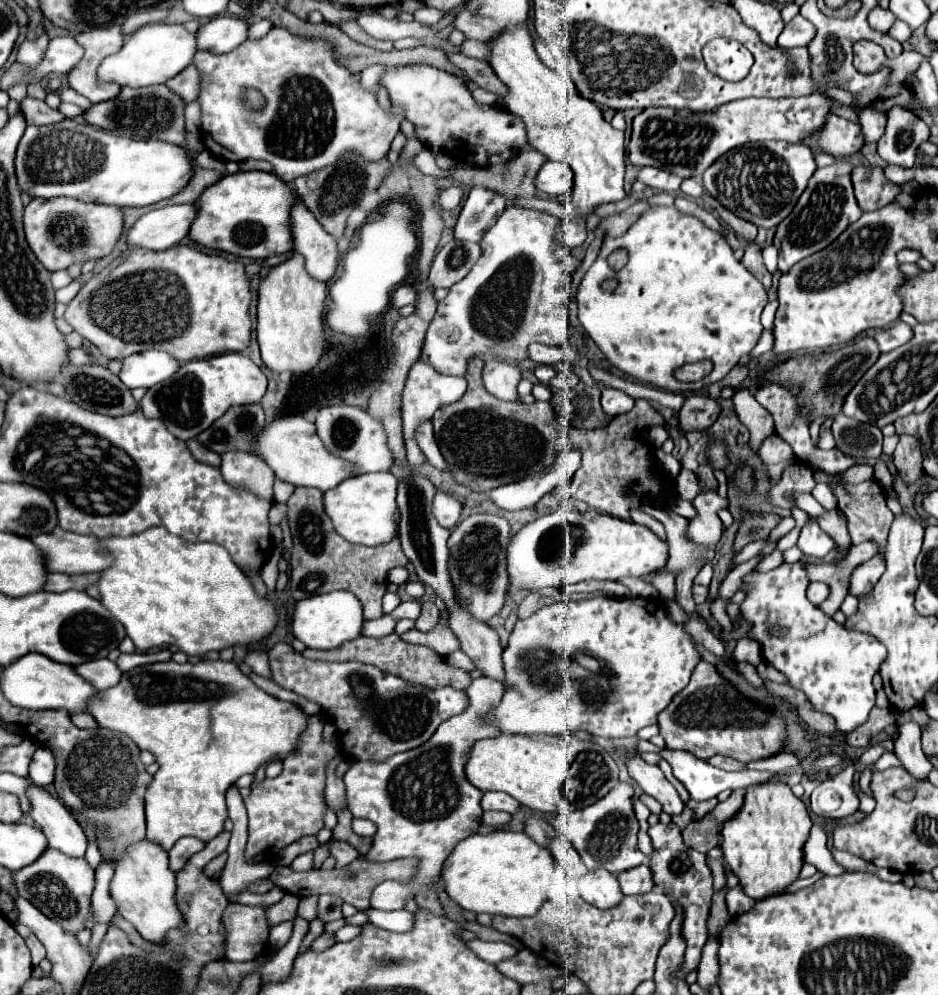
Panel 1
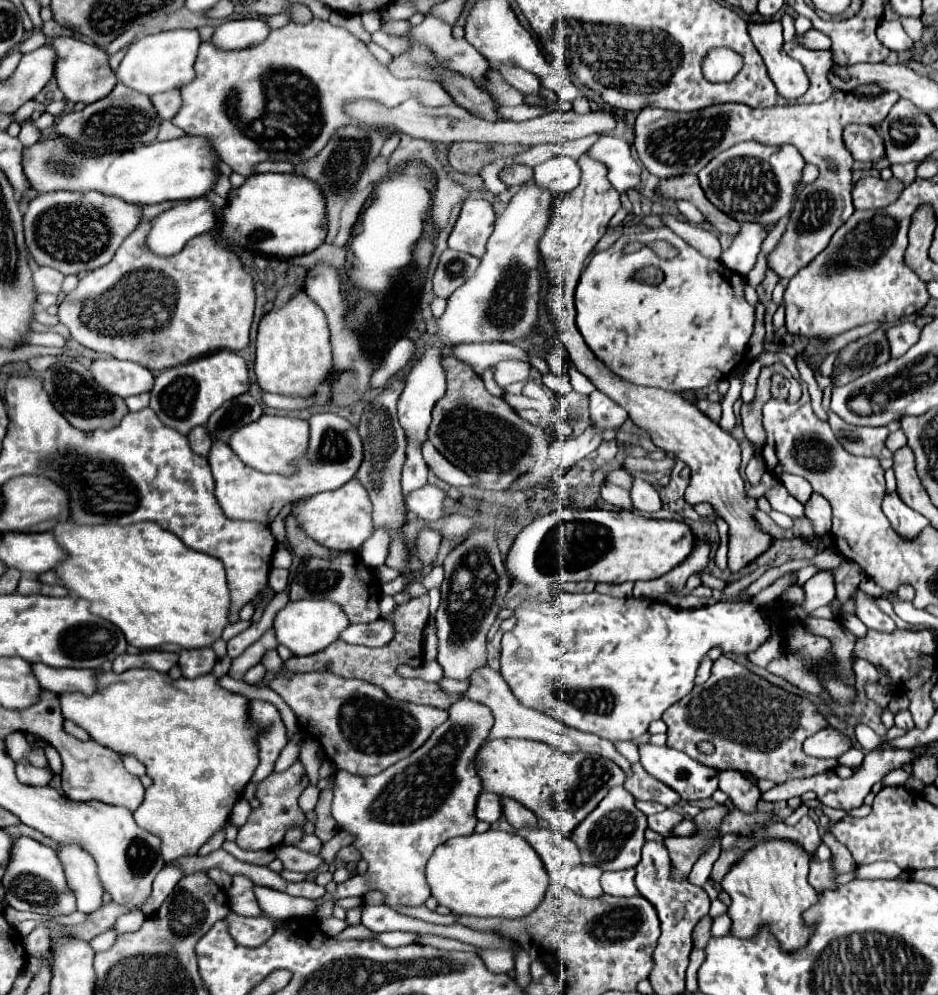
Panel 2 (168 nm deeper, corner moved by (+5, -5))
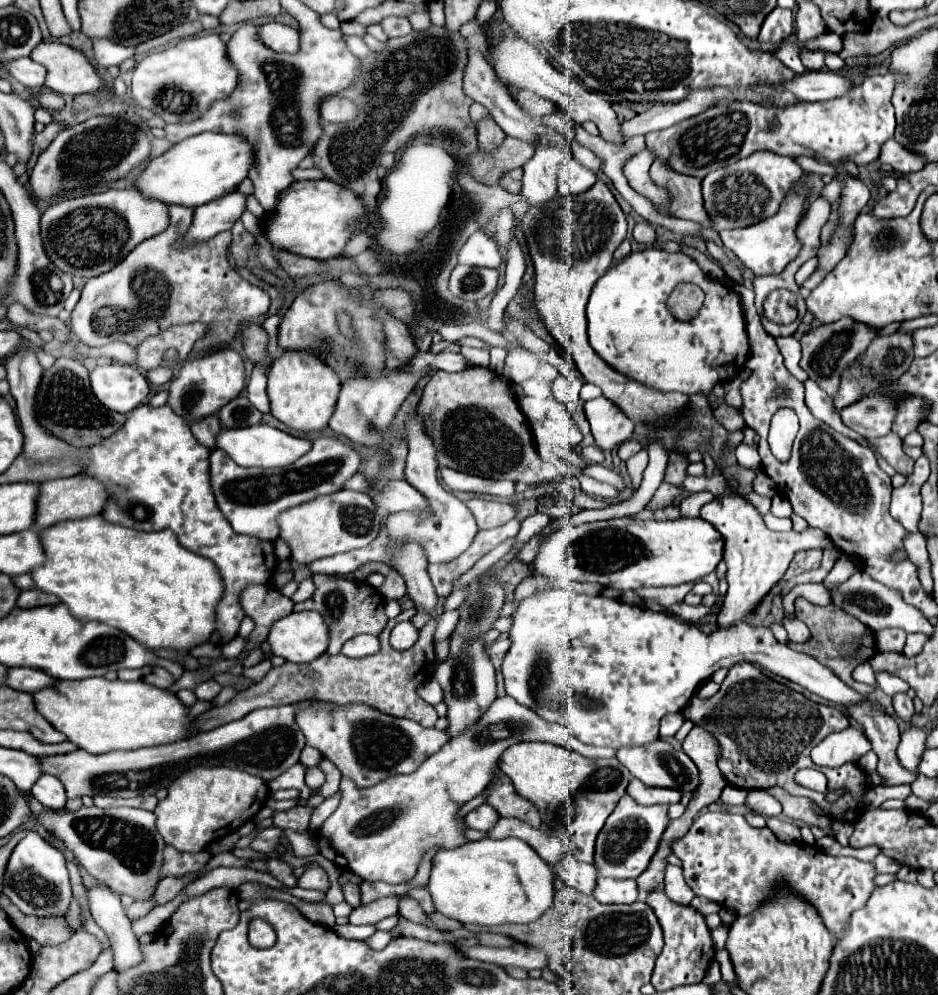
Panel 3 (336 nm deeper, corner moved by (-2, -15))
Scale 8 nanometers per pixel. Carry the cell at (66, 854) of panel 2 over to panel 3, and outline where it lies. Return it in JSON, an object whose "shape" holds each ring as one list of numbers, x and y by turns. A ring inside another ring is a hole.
{"shape":[[106,886,92,888,88,892,90,912,96,924,106,932,112,952,114,952,114,970,124,972,142,964,140,942,132,932,130,918,120,902,120,896,110,892]]}

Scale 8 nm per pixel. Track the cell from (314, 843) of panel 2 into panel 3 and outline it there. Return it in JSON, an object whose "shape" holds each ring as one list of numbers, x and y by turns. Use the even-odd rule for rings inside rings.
{"shape":[[270,826,270,828,264,828,260,830,254,840,250,842,250,848,260,852,260,854,266,854,266,852,274,852,274,846,280,844,282,840,282,830,276,828,276,826]]}

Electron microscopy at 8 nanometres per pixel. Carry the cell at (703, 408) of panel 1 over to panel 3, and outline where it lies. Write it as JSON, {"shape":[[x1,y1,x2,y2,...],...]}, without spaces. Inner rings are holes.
{"shape":[[718,406,716,410,714,410,714,416,716,416,716,420,728,430,728,432,734,432,734,430,740,430,740,428,744,428,744,418,742,418,742,414,740,414,740,410,738,408,730,408,730,406]]}

